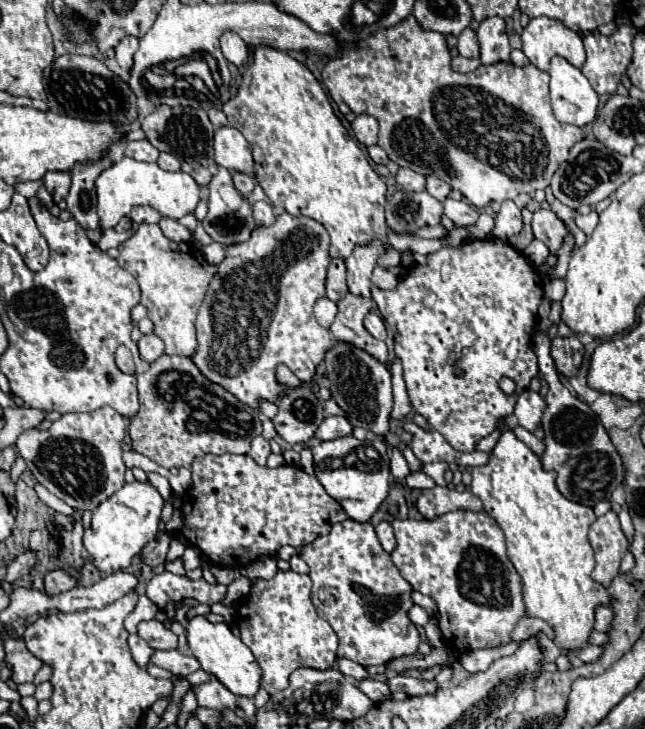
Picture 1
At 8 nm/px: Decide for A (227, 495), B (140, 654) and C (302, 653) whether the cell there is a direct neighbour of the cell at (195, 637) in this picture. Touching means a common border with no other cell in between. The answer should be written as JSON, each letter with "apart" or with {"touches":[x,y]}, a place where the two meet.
{"A":"apart","B":"apart","C":{"touches":[253,656]}}

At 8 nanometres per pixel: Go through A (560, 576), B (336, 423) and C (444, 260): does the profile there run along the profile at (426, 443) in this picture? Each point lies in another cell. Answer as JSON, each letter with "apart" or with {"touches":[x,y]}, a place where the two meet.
{"A":{"touches":[484,464]},"B":"apart","C":{"touches":[449,442]}}

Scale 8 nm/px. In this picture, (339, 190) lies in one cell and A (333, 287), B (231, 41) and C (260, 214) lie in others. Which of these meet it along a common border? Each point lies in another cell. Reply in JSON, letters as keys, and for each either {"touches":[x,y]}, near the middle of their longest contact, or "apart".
{"A":{"touches":[338,257]},"B":{"touches":[249,58]},"C":{"touches":[270,204]}}

